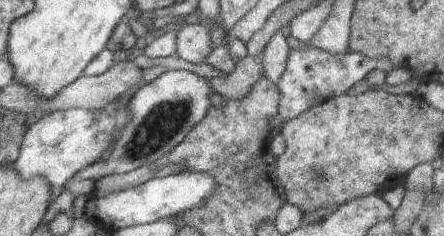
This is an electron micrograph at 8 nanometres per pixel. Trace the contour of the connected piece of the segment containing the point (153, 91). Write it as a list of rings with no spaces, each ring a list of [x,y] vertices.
[[[167,70],[151,83],[142,86],[127,104],[129,119],[124,125],[119,139],[106,162],[99,160],[83,168],[74,178],[92,179],[96,182],[104,175],[123,175],[141,166],[155,163],[177,147],[194,126],[208,112],[212,93],[209,80],[202,79],[185,70]]]

